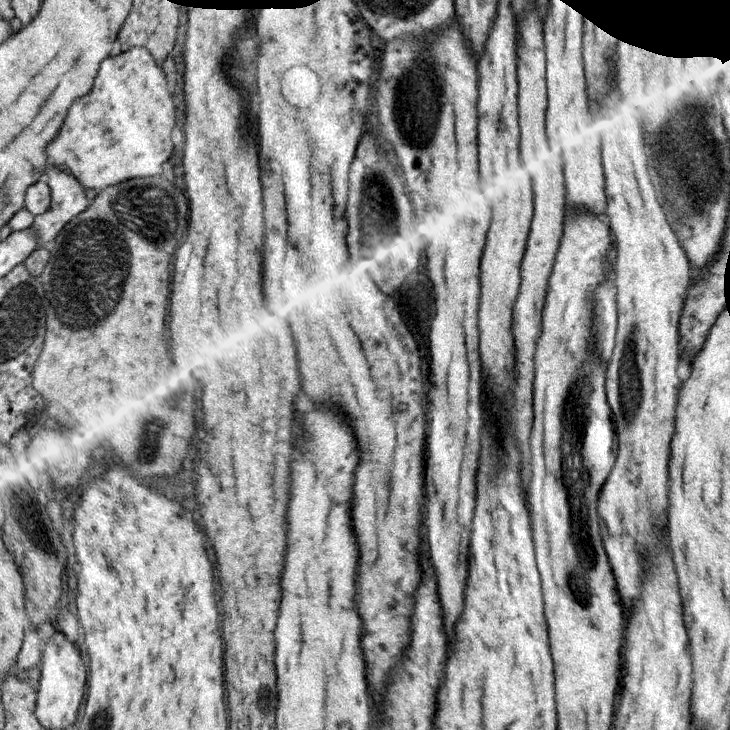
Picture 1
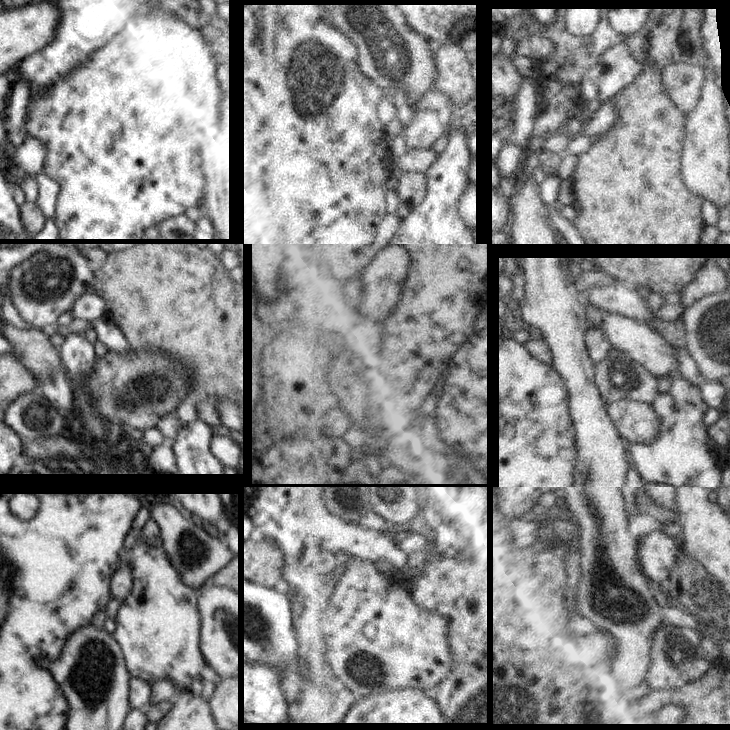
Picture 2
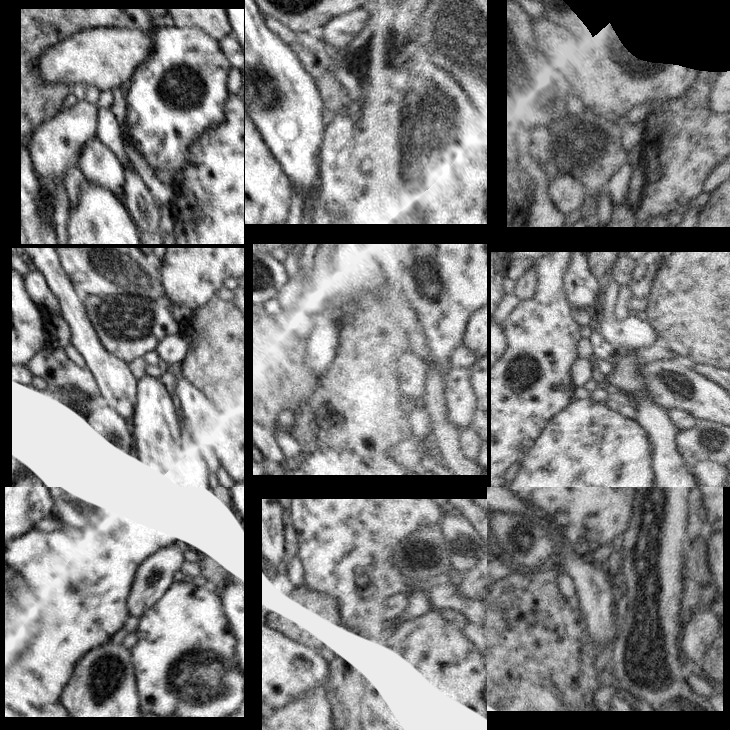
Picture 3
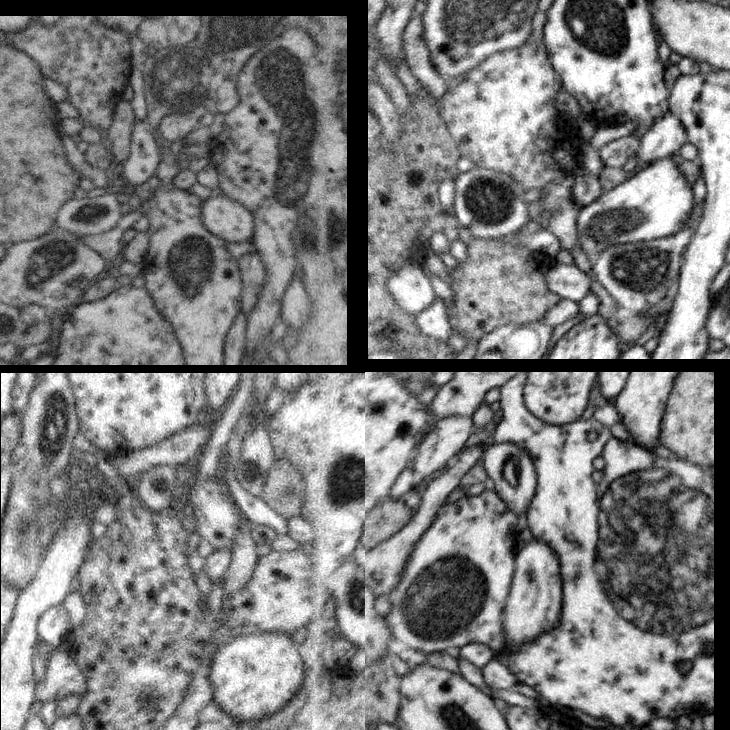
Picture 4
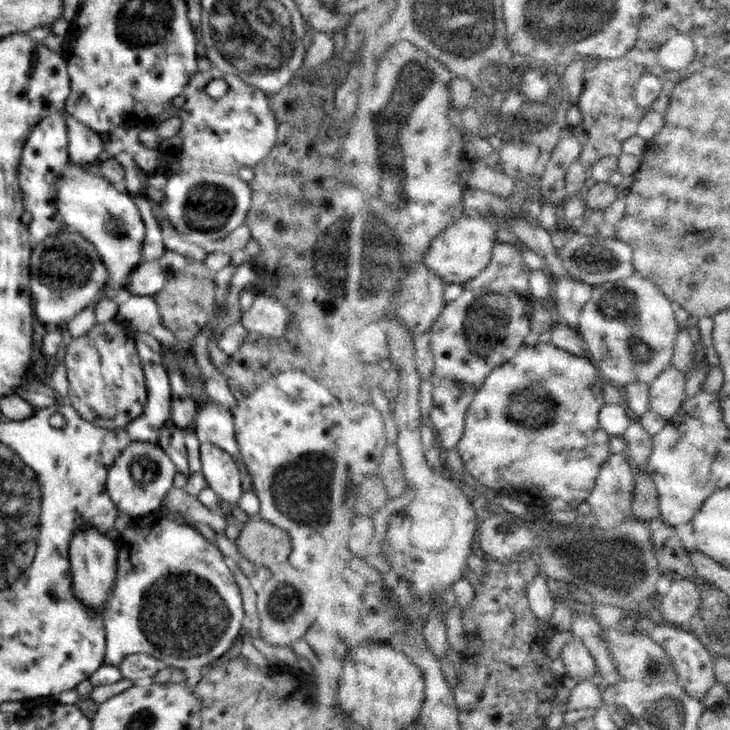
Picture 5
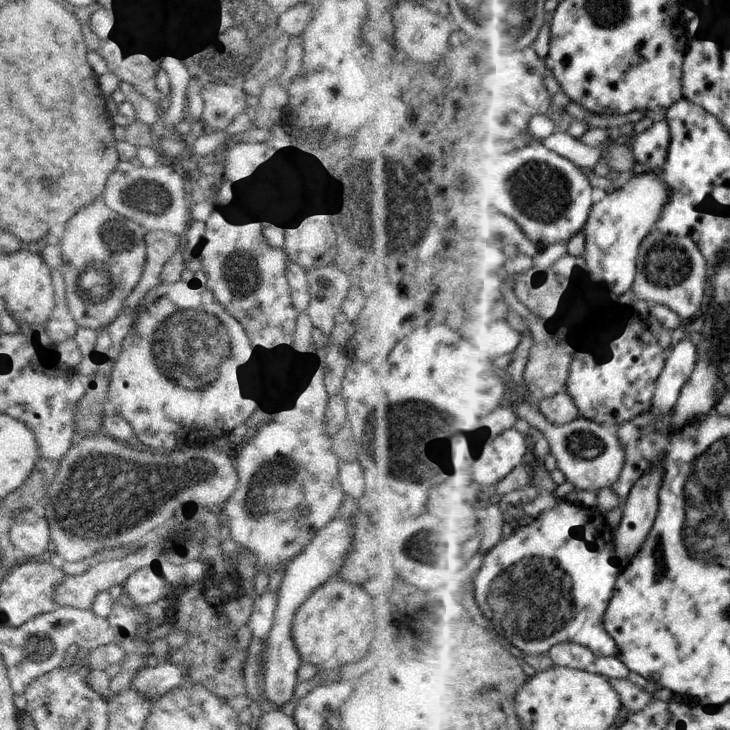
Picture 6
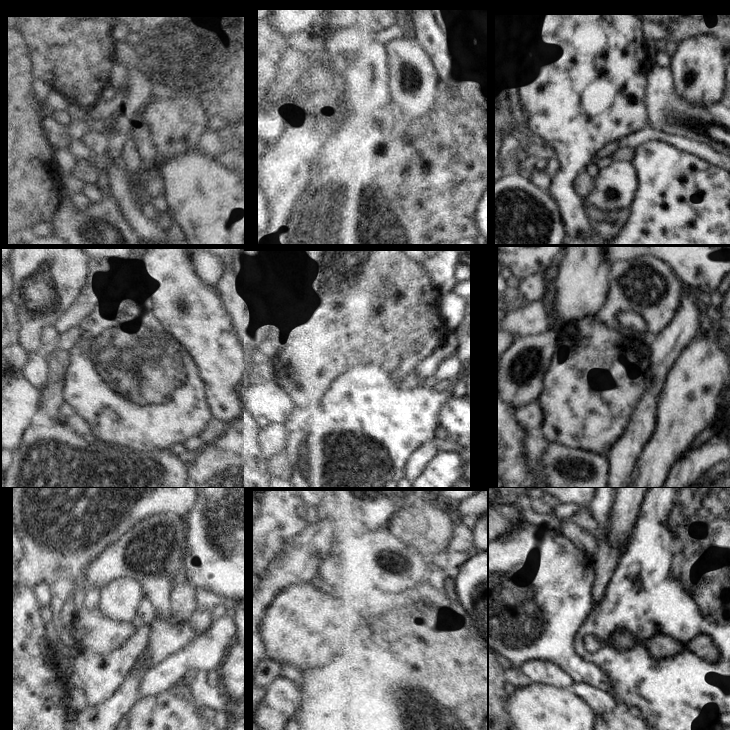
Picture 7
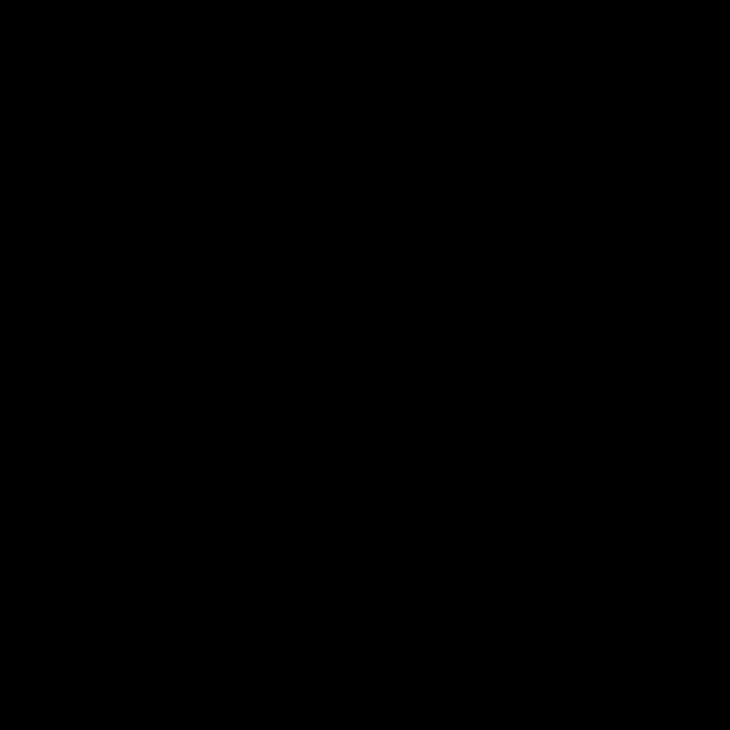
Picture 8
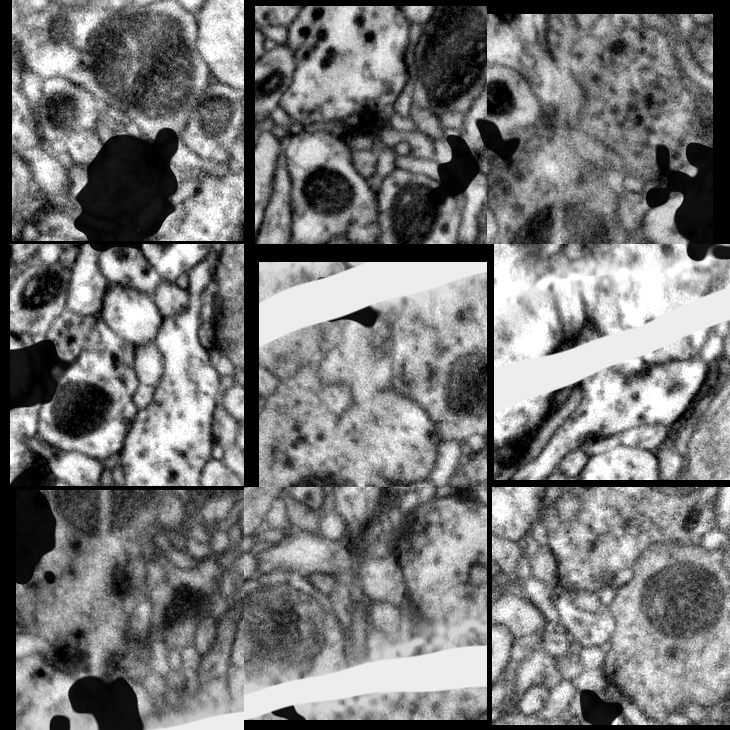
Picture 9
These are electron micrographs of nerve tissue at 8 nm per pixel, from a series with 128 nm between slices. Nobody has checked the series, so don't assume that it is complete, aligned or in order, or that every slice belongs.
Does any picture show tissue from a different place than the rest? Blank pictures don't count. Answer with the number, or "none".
1

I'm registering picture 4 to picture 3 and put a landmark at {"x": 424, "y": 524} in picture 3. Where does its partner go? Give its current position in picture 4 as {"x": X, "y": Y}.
{"x": 282, "y": 453}

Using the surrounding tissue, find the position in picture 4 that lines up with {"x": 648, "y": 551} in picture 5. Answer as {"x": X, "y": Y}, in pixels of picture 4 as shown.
{"x": 9, "y": 466}

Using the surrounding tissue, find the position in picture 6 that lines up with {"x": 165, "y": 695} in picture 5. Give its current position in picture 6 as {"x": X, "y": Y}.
{"x": 540, "y": 679}

